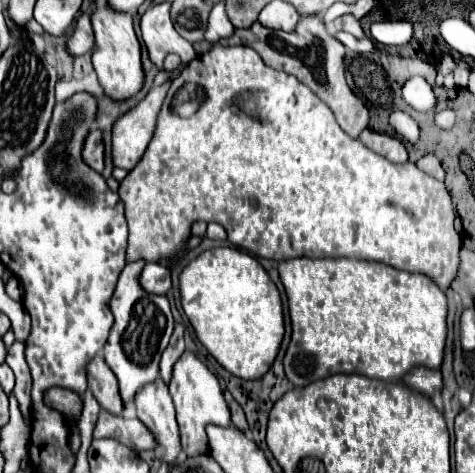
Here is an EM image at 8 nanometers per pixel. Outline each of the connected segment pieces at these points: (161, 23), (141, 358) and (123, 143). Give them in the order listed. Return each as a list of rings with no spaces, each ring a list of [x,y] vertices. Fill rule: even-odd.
[[[168,2],[152,6],[140,18],[140,32],[142,32],[142,40],[148,50],[150,60],[160,72],[166,72],[162,62],[164,62],[166,54],[170,54],[170,52],[176,52],[182,58],[182,62],[190,62],[196,56],[192,44],[186,42],[174,30],[170,16],[168,16]]]
[[[144,260],[126,264],[126,268],[118,278],[116,290],[108,302],[110,312],[114,314],[114,326],[104,344],[104,360],[118,378],[118,388],[124,404],[132,402],[142,386],[158,378],[160,356],[168,346],[168,340],[174,328],[174,318],[170,312],[168,298],[148,294],[140,288],[140,284],[136,284],[136,276],[142,272],[144,264],[146,264]]]
[[[168,84],[152,88],[134,108],[116,118],[112,126],[112,162],[118,168],[130,170],[138,164],[148,140],[152,138],[160,104]]]

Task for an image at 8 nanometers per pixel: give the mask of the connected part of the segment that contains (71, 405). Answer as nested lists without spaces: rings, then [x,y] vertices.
[[[48,388],[44,392],[44,404],[74,420],[78,420],[82,412],[82,398],[68,388]]]

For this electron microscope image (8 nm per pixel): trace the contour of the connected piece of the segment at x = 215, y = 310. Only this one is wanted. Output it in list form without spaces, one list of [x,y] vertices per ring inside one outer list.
[[[232,246],[202,252],[180,272],[180,302],[196,338],[222,368],[244,380],[268,372],[284,336],[284,316],[280,292],[254,256]]]

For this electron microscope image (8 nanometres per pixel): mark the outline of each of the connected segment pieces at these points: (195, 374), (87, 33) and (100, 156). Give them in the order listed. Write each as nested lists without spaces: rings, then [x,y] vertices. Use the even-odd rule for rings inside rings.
[[[188,350],[180,356],[180,360],[174,366],[174,374],[172,374],[172,382],[170,382],[170,396],[176,406],[176,418],[180,424],[182,448],[184,448],[186,456],[200,456],[200,454],[210,452],[208,436],[204,432],[204,428],[208,424],[216,424],[222,428],[232,426],[230,408],[224,400],[218,378]]]
[[[82,14],[76,20],[74,32],[72,36],[66,40],[66,50],[72,56],[82,56],[86,52],[90,52],[94,48],[94,40],[92,40],[92,26],[88,20],[88,14]]]
[[[90,128],[82,146],[82,160],[96,172],[104,170],[104,144],[98,128]]]

